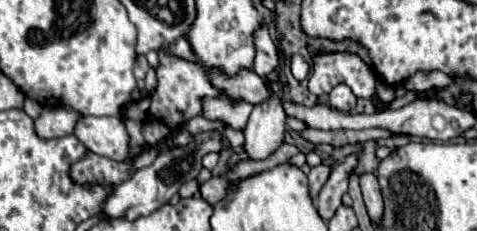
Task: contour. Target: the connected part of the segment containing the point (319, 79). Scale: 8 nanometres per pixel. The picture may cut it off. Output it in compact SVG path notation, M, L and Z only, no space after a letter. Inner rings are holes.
M318 52L312 56L308 90L316 96L328 94L336 84L348 84L356 98L372 98L376 94L374 70L350 52Z

